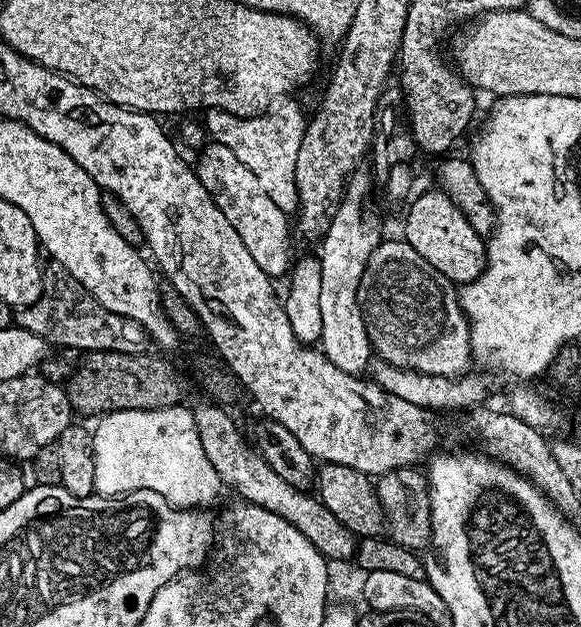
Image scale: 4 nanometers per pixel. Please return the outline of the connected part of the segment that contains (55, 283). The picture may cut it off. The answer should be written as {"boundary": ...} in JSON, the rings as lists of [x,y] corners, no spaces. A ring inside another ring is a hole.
{"boundary":[[[60,268],[54,269],[54,271],[54,274],[46,273],[44,275],[43,289],[39,300],[35,304],[16,311],[16,325],[22,326],[27,332],[35,332],[35,336],[44,338],[46,343],[53,345],[54,342],[57,346],[70,346],[73,350],[81,350],[80,352],[114,350],[124,354],[146,353],[148,346],[145,345],[150,345],[151,339],[139,323],[105,308],[87,288],[83,288],[83,284],[79,284],[79,280],[75,280],[75,276],[71,276]]]}

